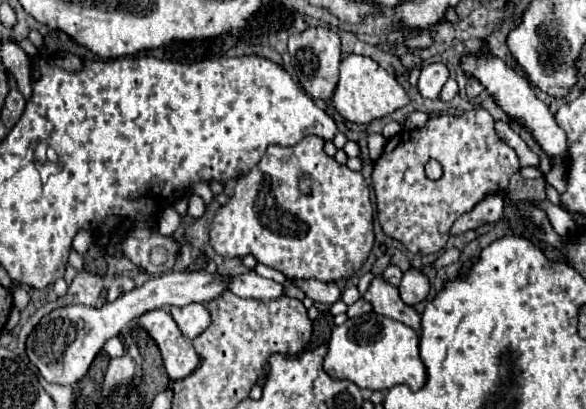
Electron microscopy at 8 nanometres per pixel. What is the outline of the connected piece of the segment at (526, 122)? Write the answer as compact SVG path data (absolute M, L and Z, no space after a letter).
M462 57L462 67L468 75L474 75L482 81L482 85L492 93L494 101L508 113L508 117L520 121L534 137L534 141L542 147L542 151L548 157L560 155L562 159L568 157L568 145L566 145L566 133L558 127L558 123L554 121L554 115L550 113L550 109L536 97L536 93L532 91L532 87L528 85L526 79L522 79L512 67L508 67L502 59L498 57Z

